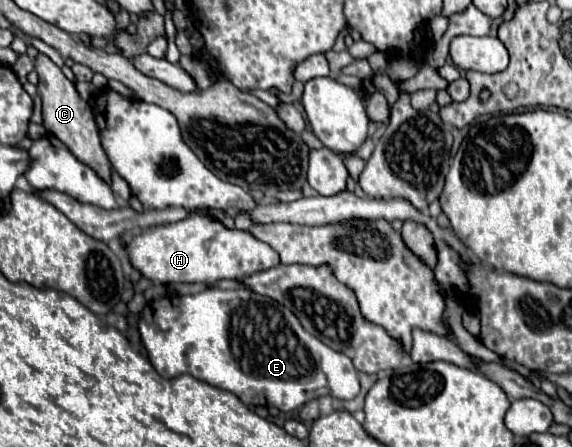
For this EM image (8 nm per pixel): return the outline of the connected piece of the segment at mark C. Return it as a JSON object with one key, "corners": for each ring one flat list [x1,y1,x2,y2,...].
{"corners":[[45,55,35,59,35,71,39,73,39,93,43,99,43,125,47,133,55,135,61,143,69,147,69,151,85,165,89,165,107,185,111,185,111,163,101,145,101,135,95,125,93,109,87,101,83,101,75,89,75,85,61,73,61,69]]}

